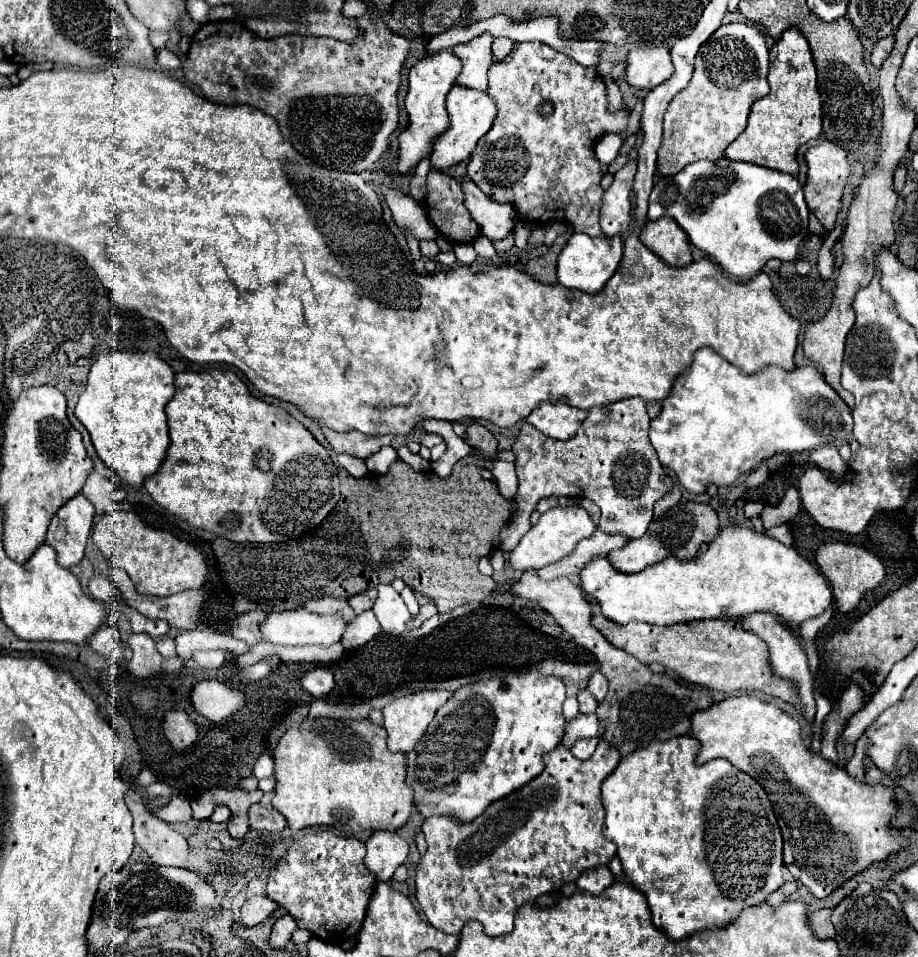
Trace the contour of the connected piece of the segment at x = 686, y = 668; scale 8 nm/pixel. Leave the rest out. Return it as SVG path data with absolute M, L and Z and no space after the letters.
M587 598L593 608L591 622L593 626L617 648L635 656L643 664L661 664L671 672L677 672L683 680L705 686L717 692L739 692L739 690L761 690L769 696L777 696L789 704L797 702L795 688L787 680L775 678L767 664L767 648L751 632L745 632L739 626L739 618L691 622L691 624L673 624L673 626L653 626L645 622L621 626L601 614L599 602Z

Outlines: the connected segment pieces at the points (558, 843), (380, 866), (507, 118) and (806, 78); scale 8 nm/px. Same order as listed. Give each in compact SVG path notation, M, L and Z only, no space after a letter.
M605 740L599 742L595 754L587 760L577 760L569 748L561 746L545 756L545 770L537 778L493 802L479 818L461 824L453 816L431 816L423 824L429 850L417 868L417 900L429 924L445 934L459 934L469 920L479 920L487 936L503 936L513 932L521 906L535 904L539 896L559 890L587 870L609 866L617 856L617 848L603 834L601 784L619 762L619 752Z
M387 830L373 832L365 842L365 848L365 866L375 874L379 882L387 882L409 854L407 842L399 834Z
M517 42L513 46L513 50L499 62L493 62L489 66L489 88L487 88L487 94L493 98L495 106L497 106L497 116L495 116L495 122L491 126L491 130L477 142L477 148L473 150L473 156L469 158L469 164L467 164L467 174L469 178L483 190L485 196L489 196L491 200L499 202L499 204L511 204L515 206L515 210L519 212L519 218L525 220L525 222L549 222L557 220L566 220L573 224L575 232L583 232L583 234L589 234L593 238L603 238L603 230L599 226L599 212L601 212L601 204L603 204L603 188L601 188L601 178L603 178L603 172L601 172L601 162L597 160L595 156L595 144L605 136L605 134L619 134L619 132L625 132L627 130L627 120L629 120L629 114L631 114L631 108L625 104L621 110L617 112L611 112L609 110L609 94L607 94L607 86L605 82L601 80L601 76L597 74L597 70L593 68L587 68L587 66L581 66L577 64L573 58L565 56L565 54L559 54L555 52L553 48L549 48L547 44L541 44L541 42Z
M789 28L769 50L769 86L771 92L751 106L749 124L743 134L725 150L729 160L753 162L771 170L797 176L797 148L821 136L821 96L811 48L799 28Z

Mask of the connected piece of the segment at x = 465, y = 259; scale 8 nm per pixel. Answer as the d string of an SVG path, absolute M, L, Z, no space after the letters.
M455 244L453 250L455 250L457 260L463 262L463 264L471 264L477 258L477 254L475 254L475 250L473 250L471 244Z

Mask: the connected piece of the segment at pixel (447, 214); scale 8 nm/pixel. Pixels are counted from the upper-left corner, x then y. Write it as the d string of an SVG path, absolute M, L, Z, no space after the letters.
M431 170L427 174L425 208L437 230L453 242L473 242L479 236L479 226L463 206L463 192L455 178Z

